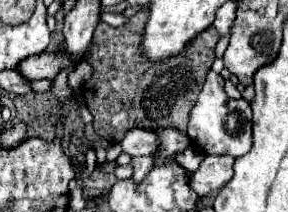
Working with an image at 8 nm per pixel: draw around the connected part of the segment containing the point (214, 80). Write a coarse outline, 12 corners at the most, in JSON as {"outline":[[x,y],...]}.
{"outline":[[209,71],[189,137],[215,155],[245,155],[251,107]]}

